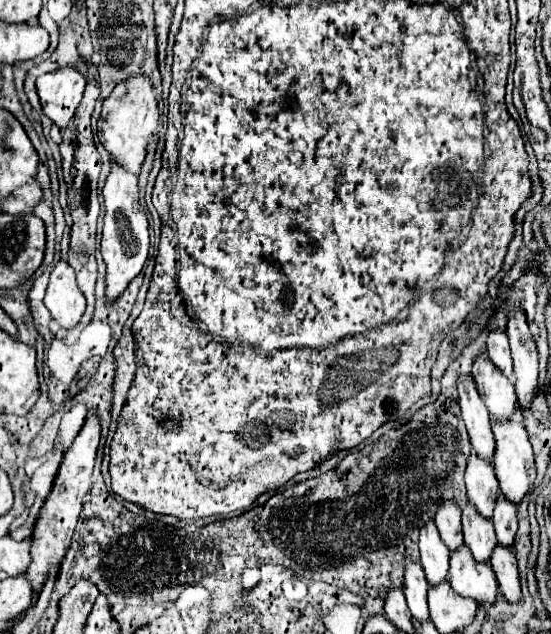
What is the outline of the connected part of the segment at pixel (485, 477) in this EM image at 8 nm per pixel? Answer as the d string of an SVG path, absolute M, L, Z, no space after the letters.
M475 452L467 458L465 470L465 484L467 484L467 498L475 504L479 514L491 518L491 510L495 508L495 494L499 494L497 478L493 464Z

